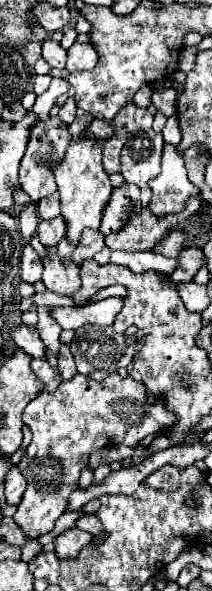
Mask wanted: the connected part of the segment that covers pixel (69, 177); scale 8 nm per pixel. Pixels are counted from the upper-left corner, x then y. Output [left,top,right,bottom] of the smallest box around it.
[54,137,112,245]

